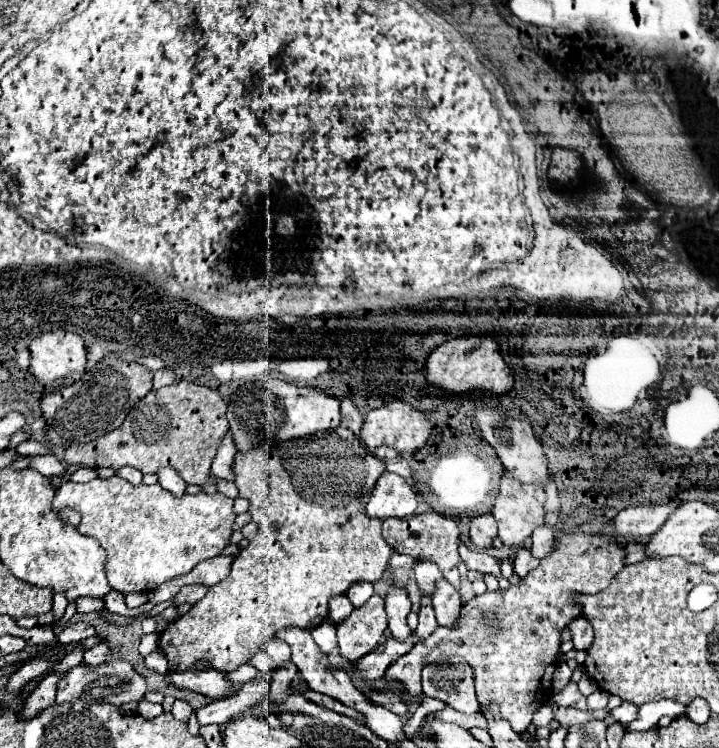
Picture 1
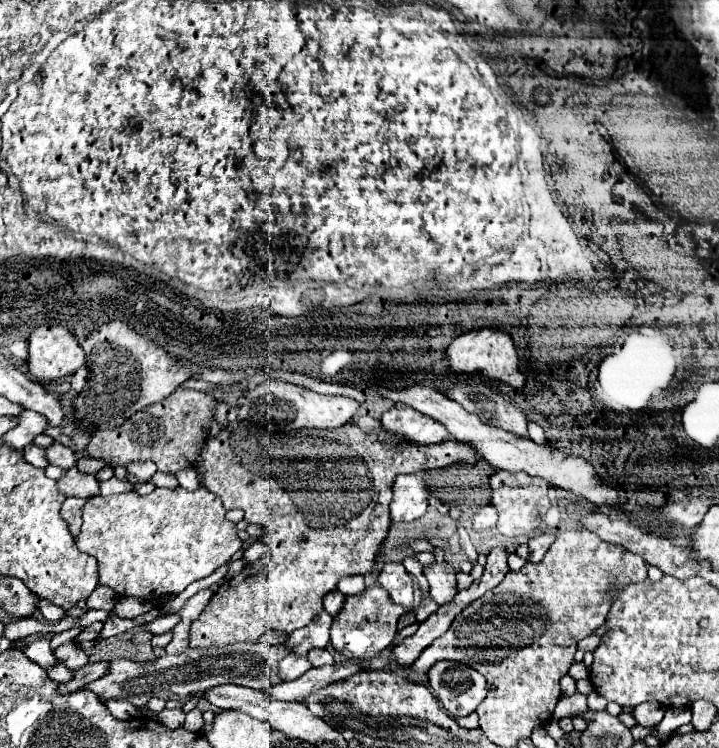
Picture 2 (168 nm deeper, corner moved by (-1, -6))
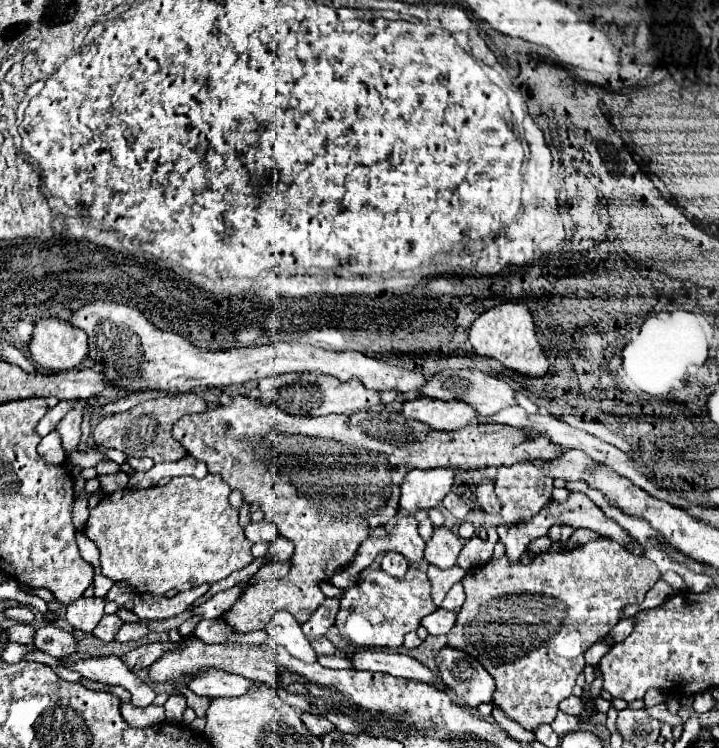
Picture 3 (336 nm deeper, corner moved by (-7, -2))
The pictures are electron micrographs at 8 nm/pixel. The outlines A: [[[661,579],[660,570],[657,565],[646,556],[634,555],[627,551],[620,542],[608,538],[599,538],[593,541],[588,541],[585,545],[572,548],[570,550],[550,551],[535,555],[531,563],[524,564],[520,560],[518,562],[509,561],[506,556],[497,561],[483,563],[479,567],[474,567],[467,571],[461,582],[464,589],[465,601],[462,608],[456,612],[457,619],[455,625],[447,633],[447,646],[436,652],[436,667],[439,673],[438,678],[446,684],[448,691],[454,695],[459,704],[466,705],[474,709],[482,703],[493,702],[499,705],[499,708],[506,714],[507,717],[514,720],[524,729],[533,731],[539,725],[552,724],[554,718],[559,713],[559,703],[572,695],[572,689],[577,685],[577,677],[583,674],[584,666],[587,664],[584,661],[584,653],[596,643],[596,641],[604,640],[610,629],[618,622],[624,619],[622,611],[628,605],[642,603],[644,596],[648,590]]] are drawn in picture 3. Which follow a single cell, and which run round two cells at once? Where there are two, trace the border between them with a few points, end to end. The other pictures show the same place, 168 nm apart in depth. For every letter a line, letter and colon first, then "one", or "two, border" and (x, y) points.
A: two, border (447, 646), (459, 647), (473, 656), (483, 666), (495, 683), (492, 693), (493, 701)

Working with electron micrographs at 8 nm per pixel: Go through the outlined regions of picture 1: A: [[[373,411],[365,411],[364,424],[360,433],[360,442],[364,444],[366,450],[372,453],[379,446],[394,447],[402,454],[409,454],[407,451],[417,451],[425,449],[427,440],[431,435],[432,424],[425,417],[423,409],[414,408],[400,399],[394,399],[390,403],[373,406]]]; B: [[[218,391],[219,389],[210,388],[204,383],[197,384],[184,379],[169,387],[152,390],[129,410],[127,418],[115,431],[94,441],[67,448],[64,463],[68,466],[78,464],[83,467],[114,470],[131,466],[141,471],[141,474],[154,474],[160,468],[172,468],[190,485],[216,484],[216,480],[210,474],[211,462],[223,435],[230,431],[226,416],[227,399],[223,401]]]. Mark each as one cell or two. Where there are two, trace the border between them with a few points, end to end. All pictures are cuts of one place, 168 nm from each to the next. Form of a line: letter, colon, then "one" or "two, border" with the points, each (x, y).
A: one
B: one

